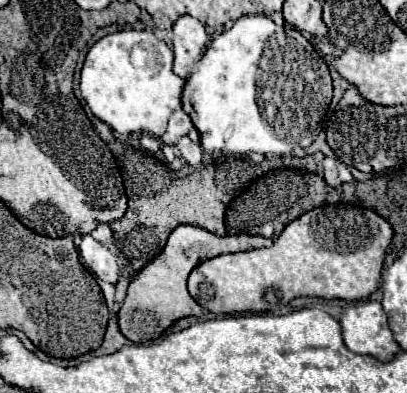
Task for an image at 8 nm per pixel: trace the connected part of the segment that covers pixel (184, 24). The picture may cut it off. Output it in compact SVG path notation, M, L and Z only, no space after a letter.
M180 16L174 24L172 50L174 50L174 74L186 78L194 64L202 58L208 44L208 34L202 22L192 16Z

